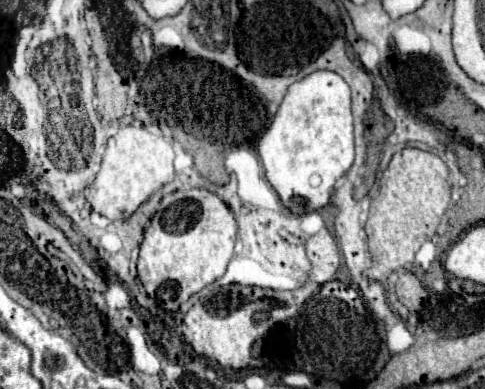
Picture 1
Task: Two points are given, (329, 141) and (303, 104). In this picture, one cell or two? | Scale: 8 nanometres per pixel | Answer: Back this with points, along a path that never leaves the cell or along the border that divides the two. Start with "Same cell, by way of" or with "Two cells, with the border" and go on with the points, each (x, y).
Same cell, by way of (327, 132), (318, 121)

